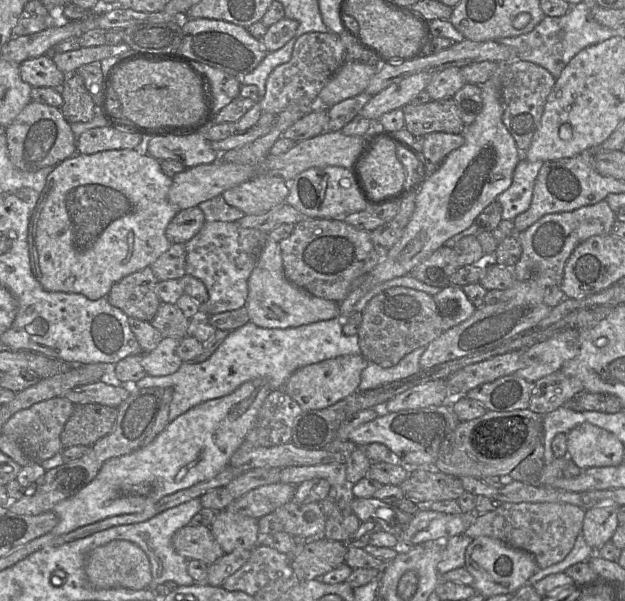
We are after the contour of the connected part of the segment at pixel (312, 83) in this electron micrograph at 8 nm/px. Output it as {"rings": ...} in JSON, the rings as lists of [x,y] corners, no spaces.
{"rings":[[[310,32],[295,35],[291,59],[277,66],[268,76],[265,94],[259,98],[261,111],[277,115],[291,102],[316,100],[319,92],[343,64],[343,44],[336,33]]]}

